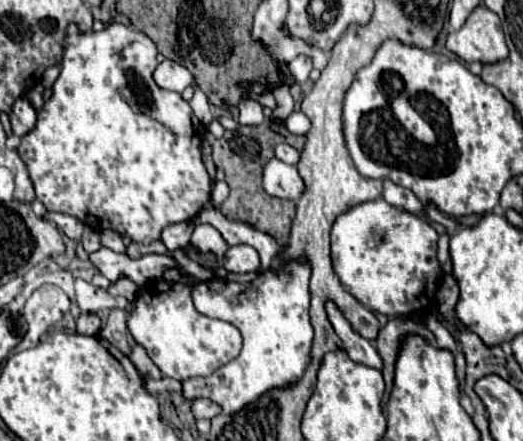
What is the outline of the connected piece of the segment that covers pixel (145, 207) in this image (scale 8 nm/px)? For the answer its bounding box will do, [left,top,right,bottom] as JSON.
[19,22,213,244]

